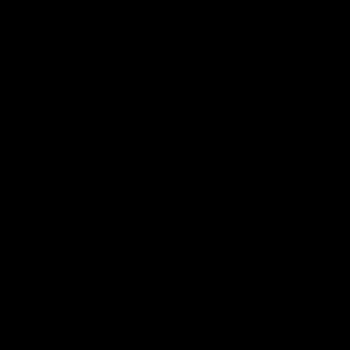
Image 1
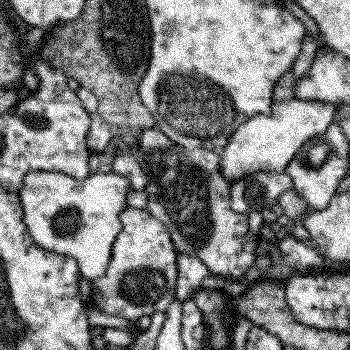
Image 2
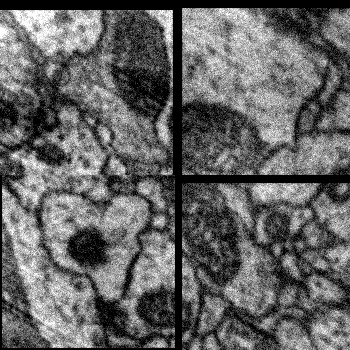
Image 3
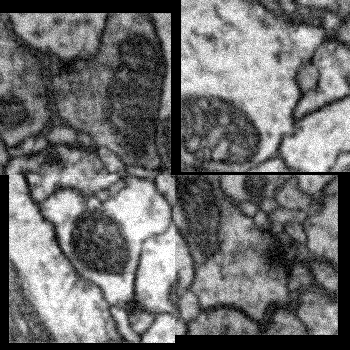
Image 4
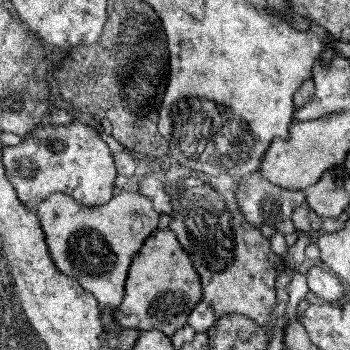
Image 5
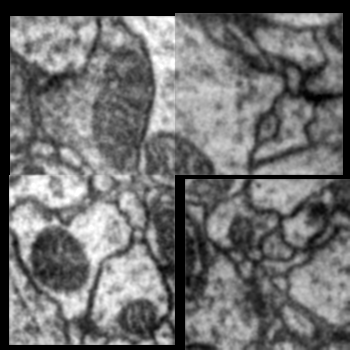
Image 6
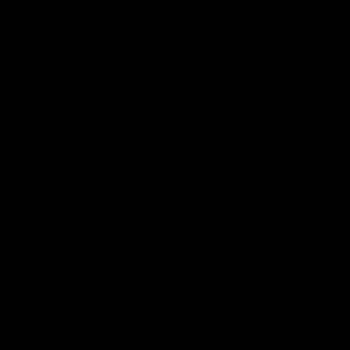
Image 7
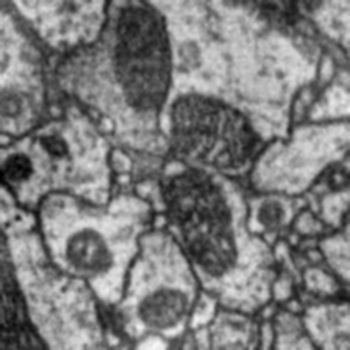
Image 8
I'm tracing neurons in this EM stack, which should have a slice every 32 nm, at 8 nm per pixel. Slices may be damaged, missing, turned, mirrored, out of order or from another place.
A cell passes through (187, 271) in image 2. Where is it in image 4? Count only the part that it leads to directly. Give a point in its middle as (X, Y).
(188, 304)

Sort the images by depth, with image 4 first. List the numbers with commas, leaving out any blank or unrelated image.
4, 6, 5, 8, 3, 2

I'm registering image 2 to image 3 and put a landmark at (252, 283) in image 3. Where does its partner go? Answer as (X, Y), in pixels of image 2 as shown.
(229, 249)

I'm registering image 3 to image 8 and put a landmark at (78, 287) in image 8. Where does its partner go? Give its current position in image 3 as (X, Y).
(80, 285)

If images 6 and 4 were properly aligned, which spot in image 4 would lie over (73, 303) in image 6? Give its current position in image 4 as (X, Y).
(117, 285)

